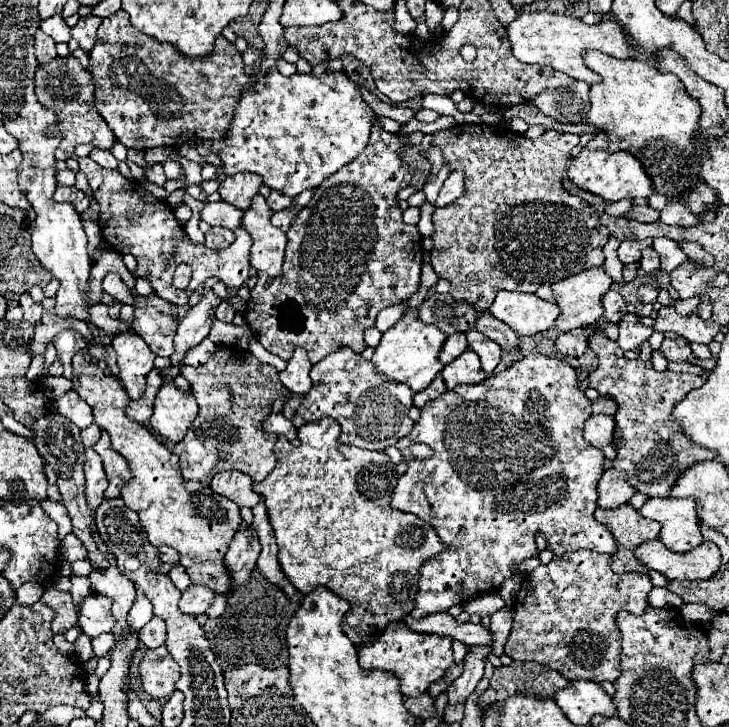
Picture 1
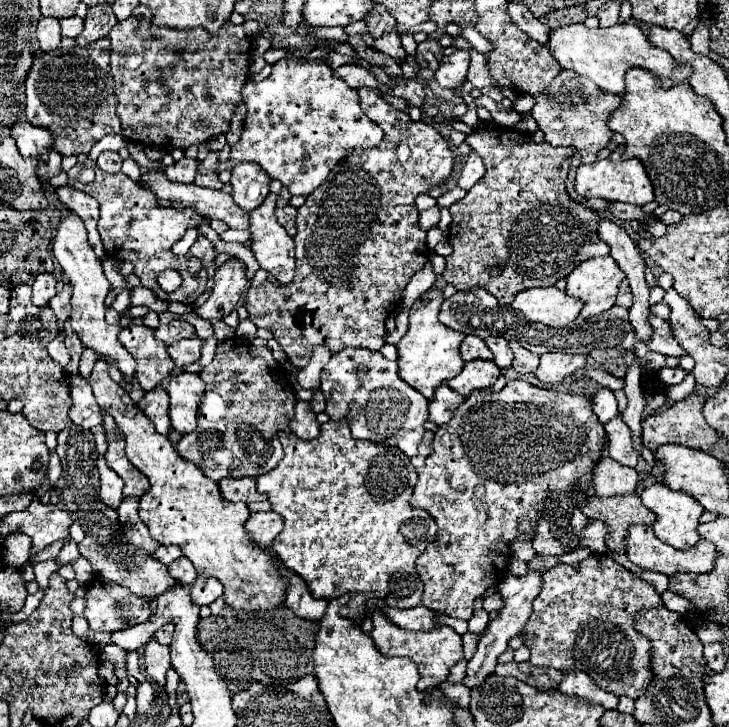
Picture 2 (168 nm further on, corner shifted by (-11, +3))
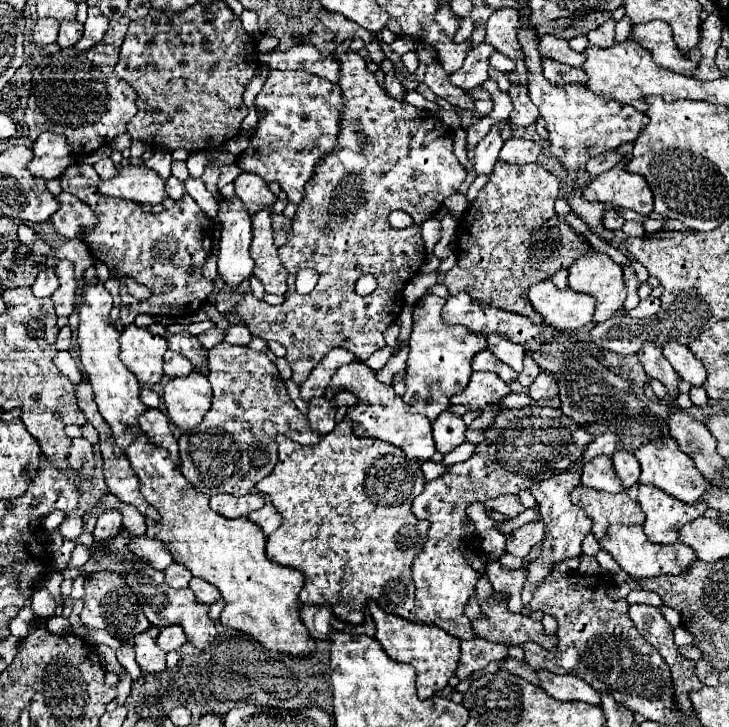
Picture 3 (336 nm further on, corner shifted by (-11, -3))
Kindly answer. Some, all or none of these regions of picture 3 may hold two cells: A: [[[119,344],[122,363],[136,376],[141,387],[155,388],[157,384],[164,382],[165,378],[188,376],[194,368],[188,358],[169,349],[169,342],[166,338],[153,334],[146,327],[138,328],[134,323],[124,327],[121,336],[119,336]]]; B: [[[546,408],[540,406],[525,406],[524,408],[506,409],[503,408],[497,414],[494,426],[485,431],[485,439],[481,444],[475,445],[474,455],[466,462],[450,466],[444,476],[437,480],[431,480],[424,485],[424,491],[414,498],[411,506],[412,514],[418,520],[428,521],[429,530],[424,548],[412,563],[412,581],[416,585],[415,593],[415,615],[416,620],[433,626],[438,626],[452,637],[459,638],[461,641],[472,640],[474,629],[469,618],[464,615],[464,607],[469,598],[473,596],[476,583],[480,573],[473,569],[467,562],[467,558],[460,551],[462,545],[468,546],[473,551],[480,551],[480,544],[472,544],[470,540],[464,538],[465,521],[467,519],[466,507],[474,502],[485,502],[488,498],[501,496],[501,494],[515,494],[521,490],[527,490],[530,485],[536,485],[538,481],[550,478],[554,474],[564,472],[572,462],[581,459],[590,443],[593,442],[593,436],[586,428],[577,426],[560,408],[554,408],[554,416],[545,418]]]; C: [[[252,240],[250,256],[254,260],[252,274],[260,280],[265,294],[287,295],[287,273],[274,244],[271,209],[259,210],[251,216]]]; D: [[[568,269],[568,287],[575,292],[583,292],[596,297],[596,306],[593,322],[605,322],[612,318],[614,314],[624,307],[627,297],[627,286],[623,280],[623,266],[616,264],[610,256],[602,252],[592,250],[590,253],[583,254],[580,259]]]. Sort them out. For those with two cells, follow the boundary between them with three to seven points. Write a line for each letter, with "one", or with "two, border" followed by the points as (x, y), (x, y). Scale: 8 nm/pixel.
A: two, border (168, 348), (162, 358), (162, 370), (165, 377)
B: one
C: one
D: one

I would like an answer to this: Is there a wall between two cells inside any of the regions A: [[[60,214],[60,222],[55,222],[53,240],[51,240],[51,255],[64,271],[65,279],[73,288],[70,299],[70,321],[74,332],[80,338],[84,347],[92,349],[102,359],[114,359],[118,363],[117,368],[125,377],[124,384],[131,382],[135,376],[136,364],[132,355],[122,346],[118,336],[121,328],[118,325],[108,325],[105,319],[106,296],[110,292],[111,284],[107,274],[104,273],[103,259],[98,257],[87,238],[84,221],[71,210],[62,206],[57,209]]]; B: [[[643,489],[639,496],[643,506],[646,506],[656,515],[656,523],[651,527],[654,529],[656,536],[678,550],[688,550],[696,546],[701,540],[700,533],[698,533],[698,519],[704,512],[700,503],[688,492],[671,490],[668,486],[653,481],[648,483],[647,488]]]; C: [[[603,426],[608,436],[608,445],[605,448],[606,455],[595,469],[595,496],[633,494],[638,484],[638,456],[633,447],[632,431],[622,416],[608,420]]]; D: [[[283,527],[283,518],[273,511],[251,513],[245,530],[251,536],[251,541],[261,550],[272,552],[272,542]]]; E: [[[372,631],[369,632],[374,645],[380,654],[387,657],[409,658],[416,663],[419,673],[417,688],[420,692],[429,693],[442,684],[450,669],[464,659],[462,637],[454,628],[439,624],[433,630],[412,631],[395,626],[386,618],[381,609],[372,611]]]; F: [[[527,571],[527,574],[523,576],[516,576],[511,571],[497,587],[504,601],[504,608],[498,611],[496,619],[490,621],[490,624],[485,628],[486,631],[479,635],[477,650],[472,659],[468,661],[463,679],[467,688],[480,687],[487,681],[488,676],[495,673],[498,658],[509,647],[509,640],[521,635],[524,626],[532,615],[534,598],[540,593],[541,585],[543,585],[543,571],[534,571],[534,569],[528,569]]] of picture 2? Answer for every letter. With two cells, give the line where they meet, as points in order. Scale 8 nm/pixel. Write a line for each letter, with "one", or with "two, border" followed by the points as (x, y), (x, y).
A: one
B: one
C: two, border (606, 454), (623, 465), (635, 468)
D: one
E: one
F: one

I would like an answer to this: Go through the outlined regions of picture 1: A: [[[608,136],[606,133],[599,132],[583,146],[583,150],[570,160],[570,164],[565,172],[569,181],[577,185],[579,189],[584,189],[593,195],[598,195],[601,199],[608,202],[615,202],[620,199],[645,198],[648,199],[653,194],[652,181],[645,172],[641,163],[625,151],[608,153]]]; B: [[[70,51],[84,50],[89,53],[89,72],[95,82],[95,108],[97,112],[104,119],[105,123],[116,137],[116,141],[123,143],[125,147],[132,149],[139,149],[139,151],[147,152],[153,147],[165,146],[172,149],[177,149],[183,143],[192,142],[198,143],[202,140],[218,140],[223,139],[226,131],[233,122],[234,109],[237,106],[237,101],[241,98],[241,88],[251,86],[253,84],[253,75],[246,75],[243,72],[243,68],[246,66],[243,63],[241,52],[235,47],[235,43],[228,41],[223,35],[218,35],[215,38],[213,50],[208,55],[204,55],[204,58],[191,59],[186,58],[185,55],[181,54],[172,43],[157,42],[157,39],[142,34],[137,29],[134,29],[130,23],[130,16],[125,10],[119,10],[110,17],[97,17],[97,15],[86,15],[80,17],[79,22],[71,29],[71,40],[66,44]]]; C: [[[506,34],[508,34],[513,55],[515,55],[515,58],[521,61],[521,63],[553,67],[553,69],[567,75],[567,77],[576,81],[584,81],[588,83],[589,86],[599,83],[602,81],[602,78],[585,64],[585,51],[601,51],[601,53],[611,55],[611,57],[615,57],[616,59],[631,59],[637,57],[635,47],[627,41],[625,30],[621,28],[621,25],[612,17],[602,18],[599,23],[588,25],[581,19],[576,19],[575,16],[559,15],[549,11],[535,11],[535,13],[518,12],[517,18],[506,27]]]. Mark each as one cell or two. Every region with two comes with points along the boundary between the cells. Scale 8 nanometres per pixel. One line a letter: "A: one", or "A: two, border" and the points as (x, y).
A: one
B: two, border (102, 18), (96, 30), (94, 45), (90, 51)
C: one

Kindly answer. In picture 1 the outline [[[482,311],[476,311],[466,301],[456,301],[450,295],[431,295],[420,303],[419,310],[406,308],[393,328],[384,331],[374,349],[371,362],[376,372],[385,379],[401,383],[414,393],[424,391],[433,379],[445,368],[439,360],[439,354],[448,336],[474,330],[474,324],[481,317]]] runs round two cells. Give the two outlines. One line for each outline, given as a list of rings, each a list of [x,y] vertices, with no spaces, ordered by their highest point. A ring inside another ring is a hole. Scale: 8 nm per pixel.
[[[435,292],[420,303],[418,314],[426,325],[433,325],[451,336],[474,330],[482,311],[476,311],[466,301],[456,301],[450,293],[440,295]]]
[[[406,308],[403,315],[393,328],[384,331],[374,349],[371,362],[376,372],[385,379],[401,383],[409,387],[414,393],[424,391],[432,383],[433,379],[445,368],[439,360],[439,354],[448,335],[442,333],[433,325],[426,325],[421,320],[417,309]]]

